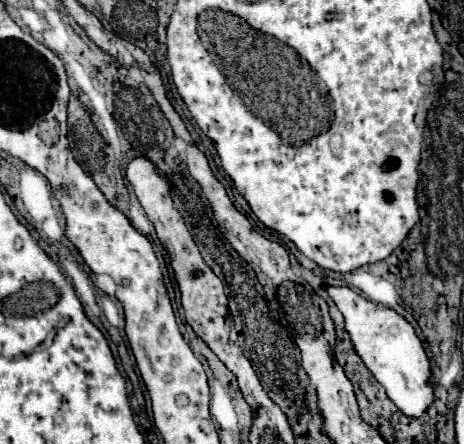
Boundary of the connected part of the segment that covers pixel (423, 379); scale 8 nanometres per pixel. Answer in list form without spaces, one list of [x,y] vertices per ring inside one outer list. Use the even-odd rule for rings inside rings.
[[[332,286],[332,300],[344,316],[344,328],[350,334],[358,356],[364,360],[366,368],[374,374],[374,378],[386,388],[388,398],[406,414],[420,418],[434,402],[434,386],[430,382],[432,368],[430,360],[414,334],[414,328],[394,310],[374,304],[352,288],[334,288]]]

